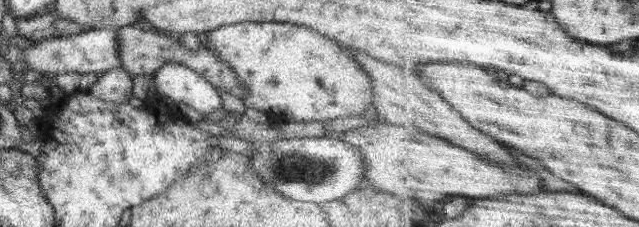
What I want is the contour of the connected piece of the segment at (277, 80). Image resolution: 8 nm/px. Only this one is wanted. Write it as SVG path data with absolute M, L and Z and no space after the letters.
M240 22L230 25L223 25L222 27L217 27L212 31L208 32L206 37L207 46L222 60L227 61L229 67L232 71L236 73L237 78L245 85L247 89L247 94L243 99L246 108L254 108L265 111L268 115L272 117L287 117L287 121L323 121L323 120L333 120L335 118L345 118L350 117L350 115L360 115L362 111L366 111L370 107L372 101L372 82L371 77L363 70L363 67L351 57L356 50L352 48L343 47L338 41L330 37L326 37L322 33L318 33L313 29L308 29L302 25L294 25L284 22Z

